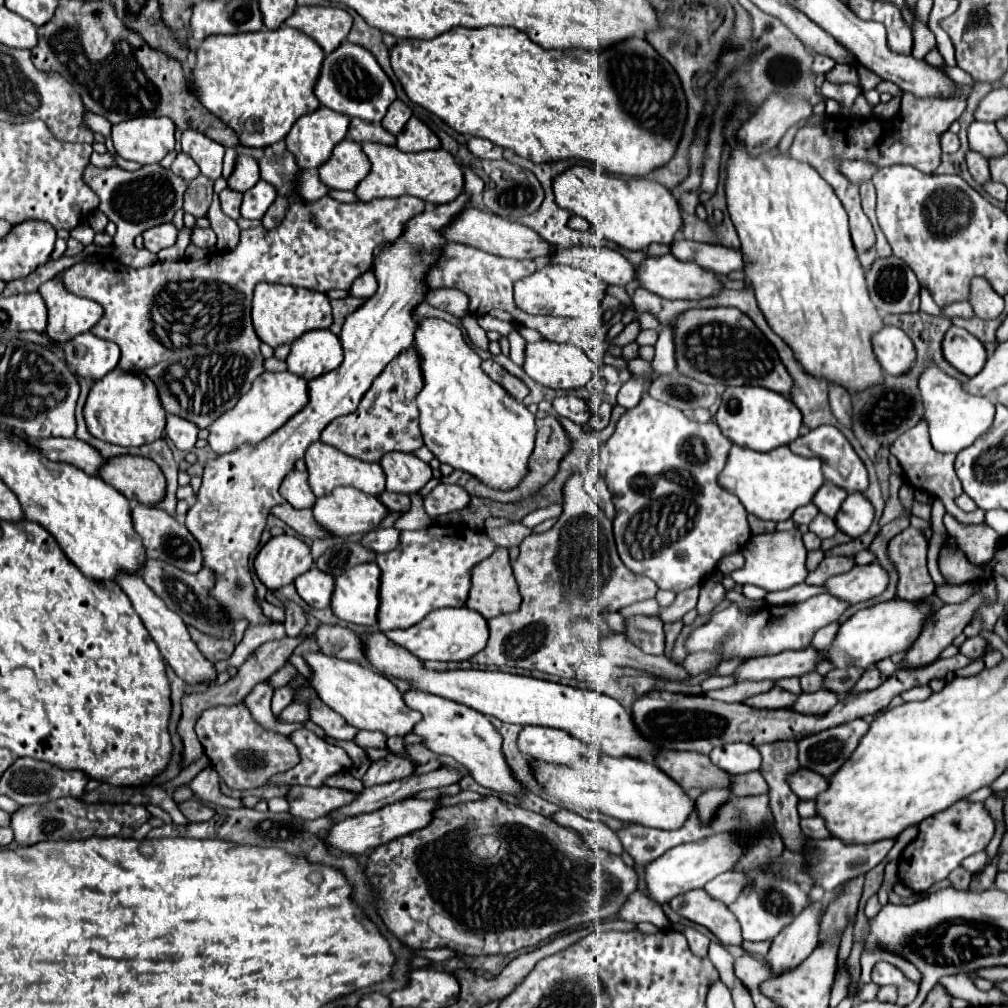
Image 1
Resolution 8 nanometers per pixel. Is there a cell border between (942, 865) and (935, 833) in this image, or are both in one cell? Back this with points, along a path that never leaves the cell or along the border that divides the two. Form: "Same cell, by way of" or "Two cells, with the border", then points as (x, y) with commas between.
Same cell, by way of (934, 864)

